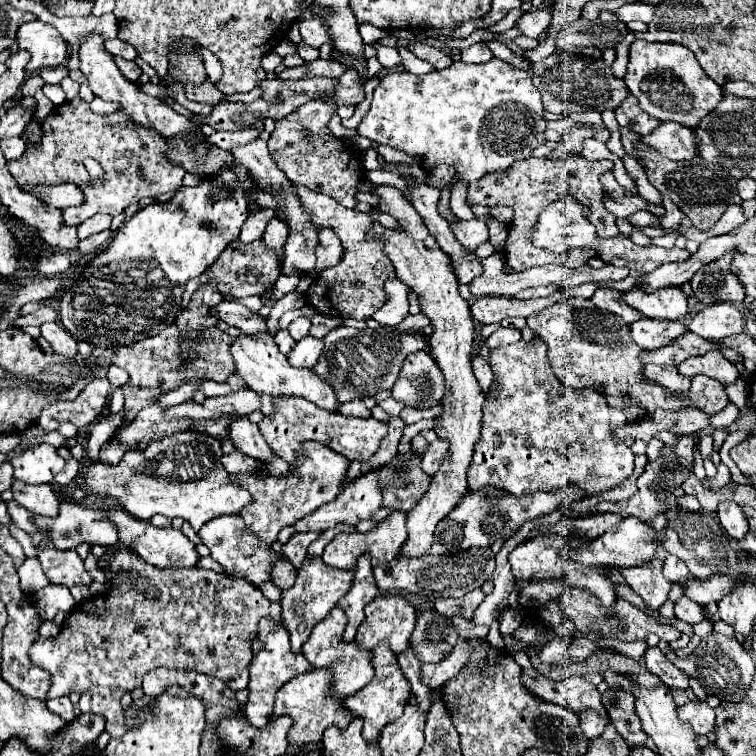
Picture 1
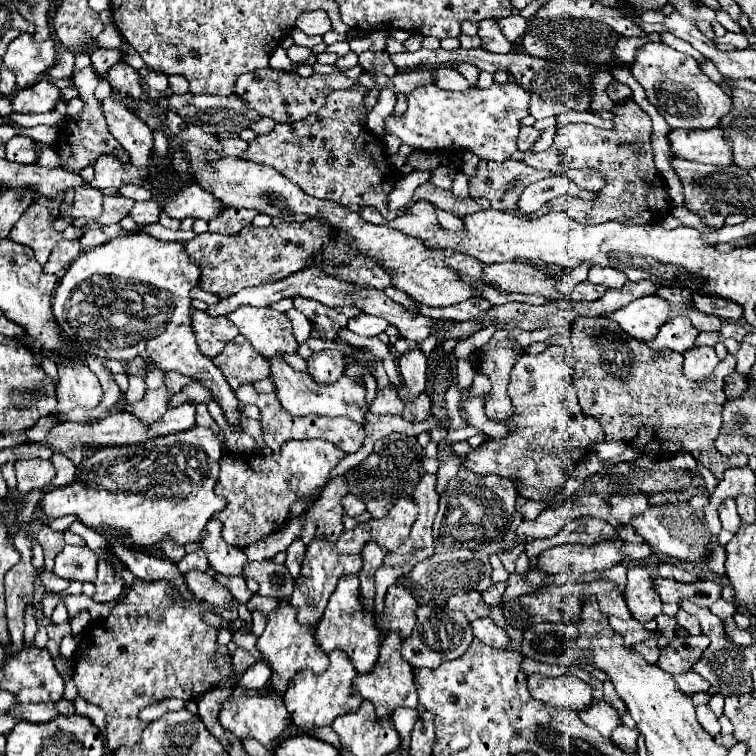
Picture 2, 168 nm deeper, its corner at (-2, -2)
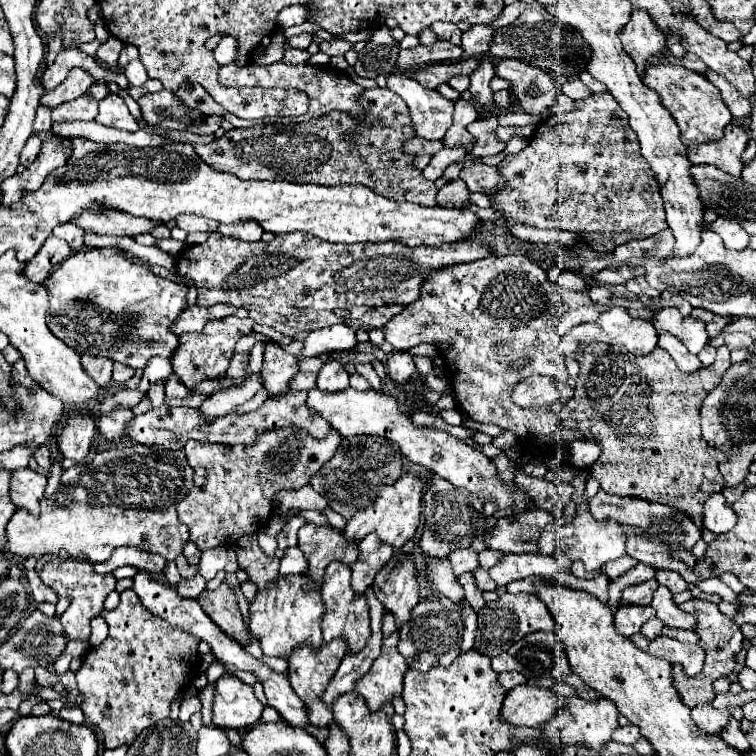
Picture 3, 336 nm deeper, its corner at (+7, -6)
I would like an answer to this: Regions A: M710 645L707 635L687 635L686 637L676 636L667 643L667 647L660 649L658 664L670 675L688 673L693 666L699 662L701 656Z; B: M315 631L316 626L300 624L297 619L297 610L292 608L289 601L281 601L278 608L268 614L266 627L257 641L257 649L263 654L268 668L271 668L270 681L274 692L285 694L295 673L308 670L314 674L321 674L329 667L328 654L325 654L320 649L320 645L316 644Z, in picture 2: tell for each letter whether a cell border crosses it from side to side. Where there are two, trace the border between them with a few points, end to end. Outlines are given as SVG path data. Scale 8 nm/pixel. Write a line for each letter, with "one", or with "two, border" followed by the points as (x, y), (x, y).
A: one
B: one

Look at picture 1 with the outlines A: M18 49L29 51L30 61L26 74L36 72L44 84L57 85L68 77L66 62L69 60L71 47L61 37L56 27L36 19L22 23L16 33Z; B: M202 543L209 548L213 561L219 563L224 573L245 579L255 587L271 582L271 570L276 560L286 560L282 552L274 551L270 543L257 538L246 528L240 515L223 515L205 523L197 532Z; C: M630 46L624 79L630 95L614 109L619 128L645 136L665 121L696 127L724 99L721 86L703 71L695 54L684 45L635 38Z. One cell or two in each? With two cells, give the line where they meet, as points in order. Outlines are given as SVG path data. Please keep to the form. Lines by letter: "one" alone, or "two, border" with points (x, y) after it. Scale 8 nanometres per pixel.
A: two, border (65, 66), (40, 68), (36, 72)
B: one
C: two, border (630, 94), (644, 110), (659, 122)

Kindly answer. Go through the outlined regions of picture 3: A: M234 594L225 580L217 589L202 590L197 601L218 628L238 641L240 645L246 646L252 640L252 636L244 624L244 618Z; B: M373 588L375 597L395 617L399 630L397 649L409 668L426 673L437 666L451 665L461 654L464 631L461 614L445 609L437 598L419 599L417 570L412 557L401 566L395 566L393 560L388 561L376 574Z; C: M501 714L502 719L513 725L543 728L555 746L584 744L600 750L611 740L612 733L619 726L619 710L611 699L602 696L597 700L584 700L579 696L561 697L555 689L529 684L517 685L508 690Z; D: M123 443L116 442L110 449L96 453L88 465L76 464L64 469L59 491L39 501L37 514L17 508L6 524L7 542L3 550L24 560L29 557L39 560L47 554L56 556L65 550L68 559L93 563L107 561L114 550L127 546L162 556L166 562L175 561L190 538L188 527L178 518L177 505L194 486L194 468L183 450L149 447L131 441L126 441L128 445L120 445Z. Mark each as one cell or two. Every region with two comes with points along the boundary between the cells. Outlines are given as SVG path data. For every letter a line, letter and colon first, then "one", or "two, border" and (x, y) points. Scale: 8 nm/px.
A: one
B: two, border (419, 599), (412, 607), (408, 620), (398, 629)
C: two, border (561, 697), (560, 705), (556, 712), (542, 727)
D: one

